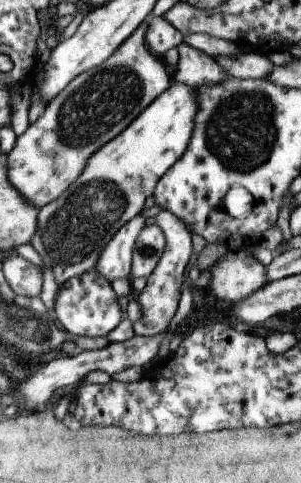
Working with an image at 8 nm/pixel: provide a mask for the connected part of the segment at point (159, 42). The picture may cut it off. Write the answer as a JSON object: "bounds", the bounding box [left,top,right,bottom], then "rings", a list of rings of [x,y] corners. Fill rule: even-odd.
{"bounds":[144,16,183,59],"rings":[[[156,16],[147,23],[144,39],[147,49],[162,59],[168,49],[178,47],[179,43],[183,41],[183,35],[162,16]]]}

